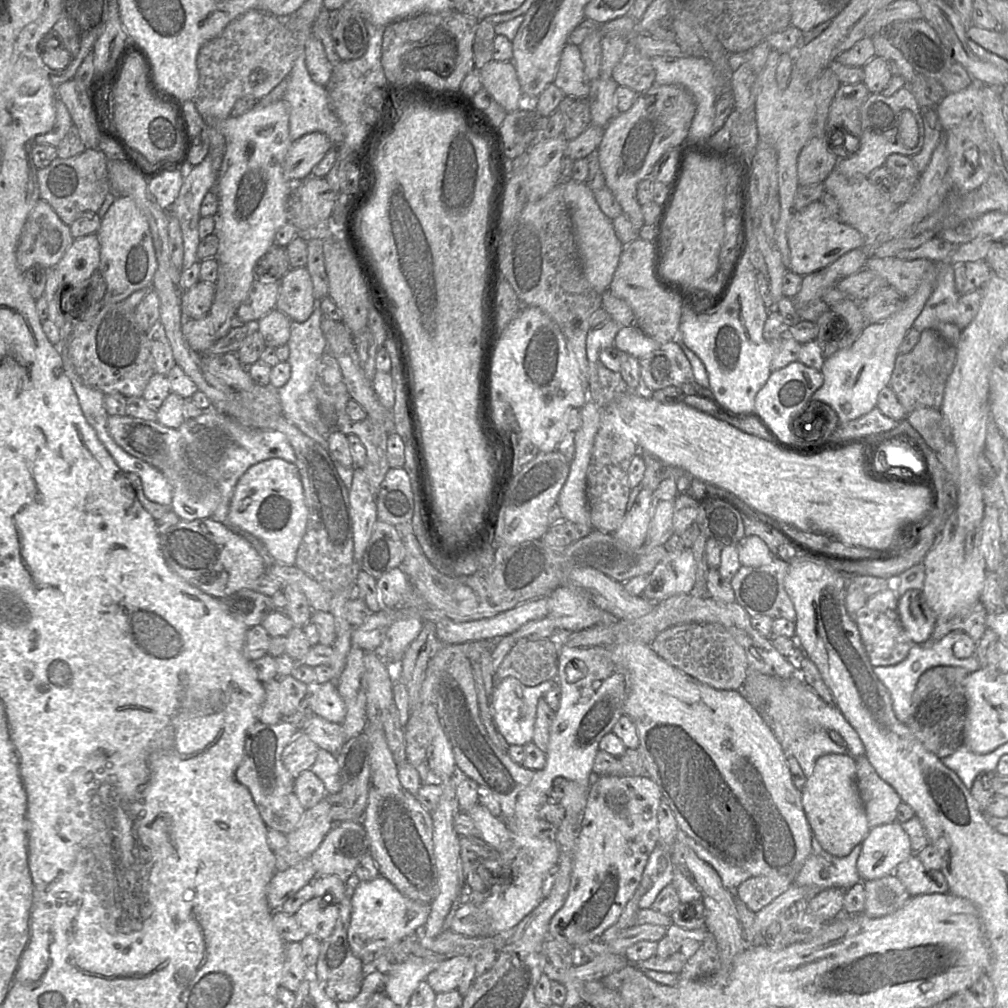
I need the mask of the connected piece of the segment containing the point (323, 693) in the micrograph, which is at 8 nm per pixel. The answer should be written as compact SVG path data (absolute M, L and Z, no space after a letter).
M334 682L315 684L306 697L314 713L330 723L342 724L346 716L346 706Z

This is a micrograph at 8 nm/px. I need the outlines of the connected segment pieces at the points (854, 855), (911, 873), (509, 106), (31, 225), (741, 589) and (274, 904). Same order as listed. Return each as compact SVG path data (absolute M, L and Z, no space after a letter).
M812 835L811 854L799 871L795 883L808 890L816 888L819 893L831 887L849 890L861 881L857 871L861 850L862 844L859 843L848 855L835 856L826 851Z
M915 853L901 862L894 873L911 897L949 892L947 880L941 870L926 868Z
M491 60L479 69L482 88L485 88L507 113L524 105L517 72L511 62Z
M39 199L23 226L16 249L17 265L23 272L34 265L41 265L47 269L55 267L71 246L73 240L70 226L63 223L46 201Z
M774 556L768 565L759 567L741 566L731 581L735 601L751 616L769 616L773 619L785 618L796 622L797 615L786 589L785 577L789 564Z
M310 858L302 860L287 870L277 872L267 887L269 908L273 913L279 910L290 897L317 877Z

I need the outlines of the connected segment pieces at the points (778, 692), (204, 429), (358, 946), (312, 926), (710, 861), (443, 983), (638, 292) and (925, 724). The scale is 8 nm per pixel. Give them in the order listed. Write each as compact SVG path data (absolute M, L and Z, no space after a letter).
M748 669L747 677L742 687L737 690L743 697L756 709L762 716L767 725L772 730L774 736L778 740L781 748L786 756L792 755L795 751L795 743L800 739L805 739L811 732L817 730L836 731L844 738L847 743L847 748L851 751L849 755L858 757L866 755L864 744L859 737L857 731L848 722L842 712L836 705L829 704L824 701L816 691L801 678L799 673L787 679L778 678L771 675L766 675L755 670Z
M213 408L204 410L204 413L197 417L186 419L177 429L183 437L185 455L189 465L212 480L220 491L221 501L210 518L223 523L243 536L264 558L267 565L273 564L274 561L259 539L229 523L228 512L236 484L251 466L271 458L281 458L289 463L296 463L294 450L286 436L274 430L245 427Z
M381 875L371 881L356 882L352 890L350 924L347 932L350 949L361 960L371 959L379 951L420 932L429 913L429 904L405 897Z
M314 897L304 903L294 916L308 935L322 940L329 937L335 927L339 904L327 903L325 898Z
M681 830L678 831L676 840L691 848L699 859L711 866L716 871L724 887L730 891L735 891L742 882L752 877L742 868L712 855L708 850Z
M464 955L444 959L428 974L425 981L436 994L456 990L468 961L469 956Z
M638 237L628 245L624 245L609 289L631 307L635 324L646 335L665 344L670 342L677 333L682 305L676 294L663 290L654 280L651 271L652 258L653 244L650 240Z
M937 666L926 670L912 694L910 714L904 723L924 748L943 759L963 745L967 714L964 680L968 672L961 667Z

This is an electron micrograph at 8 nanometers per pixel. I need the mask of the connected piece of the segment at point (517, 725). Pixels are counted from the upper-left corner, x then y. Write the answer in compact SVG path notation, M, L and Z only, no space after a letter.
M508 676L501 680L491 695L491 715L497 730L509 745L522 745L533 741L538 700L557 683L557 679L526 686L518 679Z

